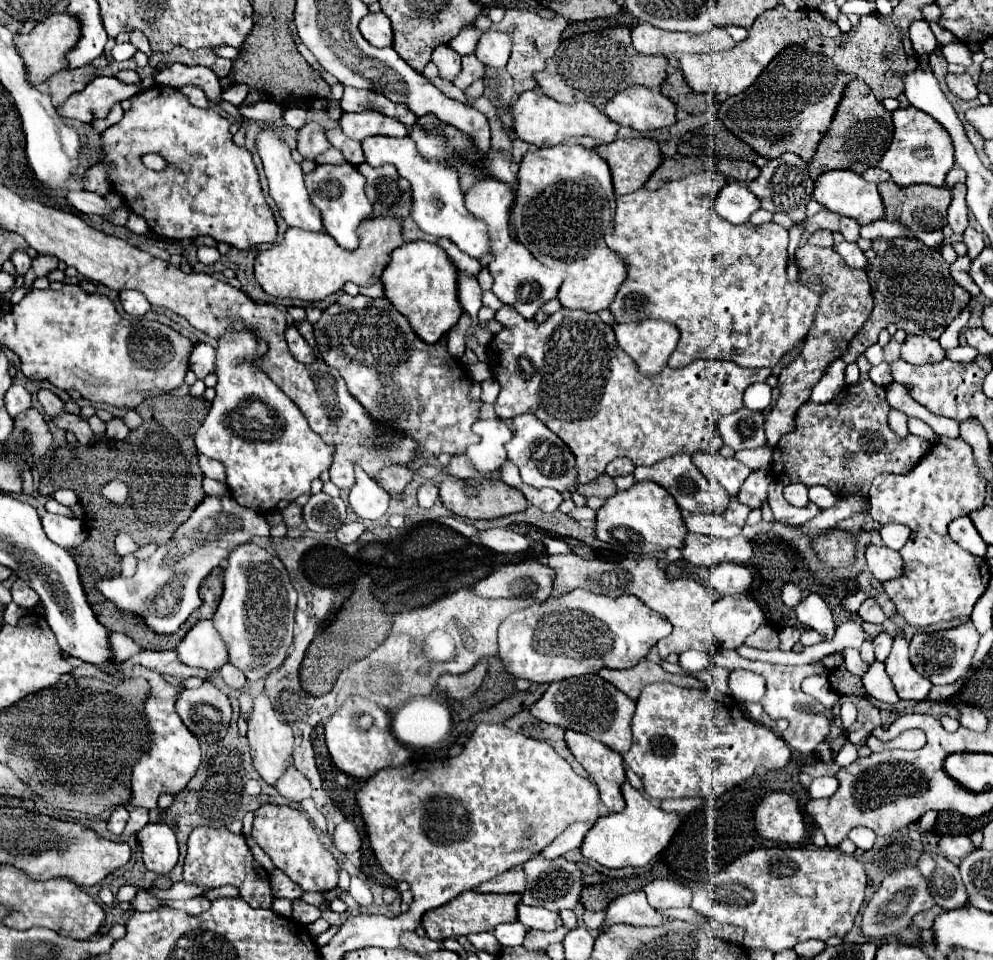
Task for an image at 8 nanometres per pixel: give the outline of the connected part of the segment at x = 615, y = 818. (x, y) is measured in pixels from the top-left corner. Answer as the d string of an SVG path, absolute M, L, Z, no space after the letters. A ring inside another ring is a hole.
M628 781L622 785L622 795L626 799L626 809L622 813L610 813L600 817L594 827L586 833L580 853L588 861L596 861L602 867L620 869L620 867L644 867L654 855L658 855L672 839L674 831L680 825L678 813L666 813L660 807L654 807L638 789Z

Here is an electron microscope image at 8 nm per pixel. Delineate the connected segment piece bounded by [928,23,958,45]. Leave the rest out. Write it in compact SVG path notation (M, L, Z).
M928 23L928 25L930 25L930 29L932 29L932 33L934 33L934 37L936 37L936 41L940 45L948 45L948 43L956 43L958 41L948 29L942 29L938 23Z

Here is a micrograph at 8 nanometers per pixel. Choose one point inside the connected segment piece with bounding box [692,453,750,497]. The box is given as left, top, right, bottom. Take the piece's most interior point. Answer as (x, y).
(730, 473)

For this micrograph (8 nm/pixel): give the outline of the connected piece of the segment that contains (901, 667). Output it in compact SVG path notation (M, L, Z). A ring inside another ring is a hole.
M902 635L894 639L892 653L886 659L886 671L900 699L922 701L932 687L928 679L924 679L920 673L914 671L908 659L908 641Z

